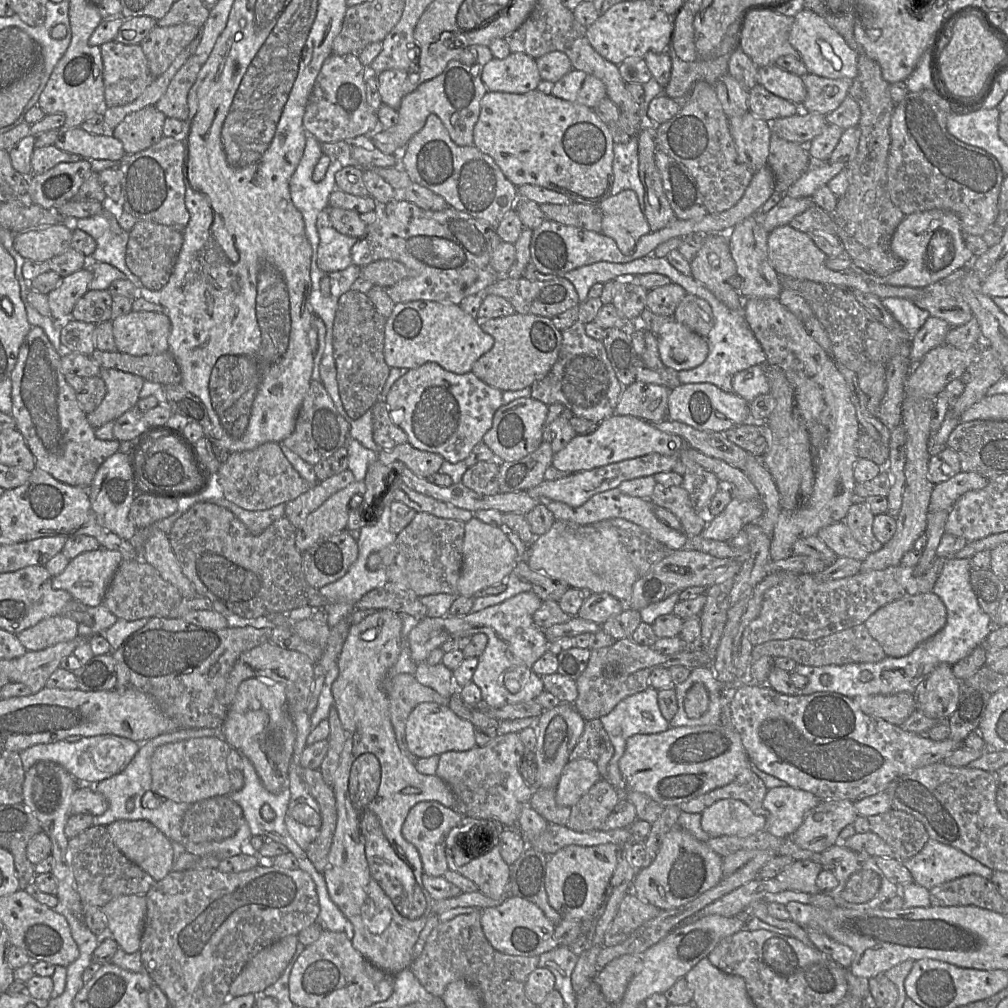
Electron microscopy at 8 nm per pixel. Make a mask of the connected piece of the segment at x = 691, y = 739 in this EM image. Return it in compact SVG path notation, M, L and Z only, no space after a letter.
M722 723L670 727L668 730L627 739L619 768L627 790L649 796L663 806L679 806L732 782L740 769L752 764L741 737Z

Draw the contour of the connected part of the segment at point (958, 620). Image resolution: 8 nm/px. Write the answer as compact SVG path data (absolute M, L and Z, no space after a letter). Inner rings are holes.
M953 558L943 561L940 573L931 591L943 601L947 620L945 626L934 636L917 646L910 654L900 657L886 656L873 663L850 663L843 665L808 666L798 664L789 657L777 657L775 667L788 672L796 671L808 678L808 684L799 688L797 695L807 695L819 691L840 693L851 699L864 695L891 695L900 692L914 694L922 680L938 665L954 665L981 646L993 629L990 616L977 601L970 583L972 560Z

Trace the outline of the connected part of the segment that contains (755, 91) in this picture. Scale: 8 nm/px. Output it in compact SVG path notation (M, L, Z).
M759 84L749 90L748 111L762 120L790 117L799 109L798 105L772 94Z

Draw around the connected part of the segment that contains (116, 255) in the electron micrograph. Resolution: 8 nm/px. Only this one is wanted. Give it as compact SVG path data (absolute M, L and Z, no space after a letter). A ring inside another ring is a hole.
M104 209L101 214L78 219L72 227L86 232L96 241L96 249L89 257L89 262L110 264L124 273L137 289L145 289L141 280L126 265L125 255L129 233L121 228L118 219L112 212Z

